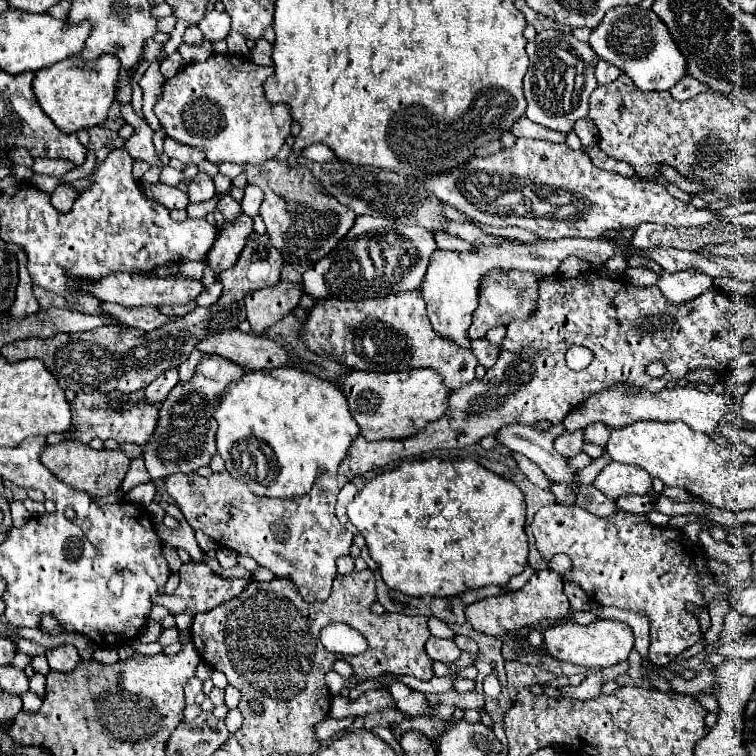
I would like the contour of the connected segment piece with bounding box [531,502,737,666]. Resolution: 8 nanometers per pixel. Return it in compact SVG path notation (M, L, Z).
M555 502L535 512L531 530L537 540L537 550L545 560L551 560L555 554L561 552L571 558L571 570L563 578L583 588L591 600L599 602L601 606L617 606L623 610L645 612L651 618L649 660L659 666L667 666L677 654L691 648L701 638L699 622L693 612L685 610L685 602L693 602L699 608L707 608L711 600L733 602L737 598L737 592L733 588L725 588L715 582L715 576L711 574L707 562L709 556L703 552L701 544L691 542L683 530L669 526L653 526L643 514L621 512L611 514L609 518L597 518L581 506L565 506Z

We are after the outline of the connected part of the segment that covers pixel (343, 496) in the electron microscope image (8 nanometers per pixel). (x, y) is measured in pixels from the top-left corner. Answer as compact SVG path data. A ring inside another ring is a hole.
M351 482L339 492L339 496L337 496L337 518L339 518L341 524L347 526L347 530L351 530L355 536L359 536L357 528L355 528L355 526L349 522L349 518L347 518L347 504L353 500L355 494L357 494L357 488L355 488Z

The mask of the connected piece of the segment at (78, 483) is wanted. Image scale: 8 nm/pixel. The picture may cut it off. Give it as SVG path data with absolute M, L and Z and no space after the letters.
M59 442L55 446L47 446L41 452L41 464L47 466L61 482L75 490L83 490L89 496L109 496L119 490L129 470L129 458L121 450L93 450L79 442Z

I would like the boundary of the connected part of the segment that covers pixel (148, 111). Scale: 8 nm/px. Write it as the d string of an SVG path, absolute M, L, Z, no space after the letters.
M153 62L149 64L147 72L143 74L143 78L139 80L139 86L143 88L143 106L142 111L145 116L147 124L151 126L153 132L156 132L160 126L158 118L153 112L153 104L157 102L157 96L161 92L161 84L163 84L163 76L159 72L159 64Z

